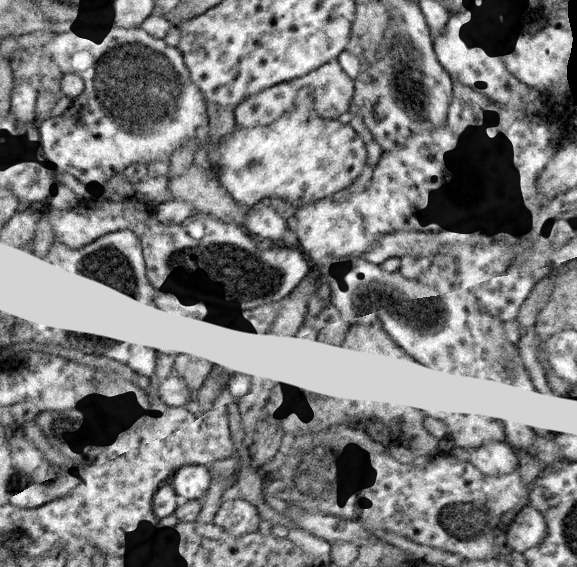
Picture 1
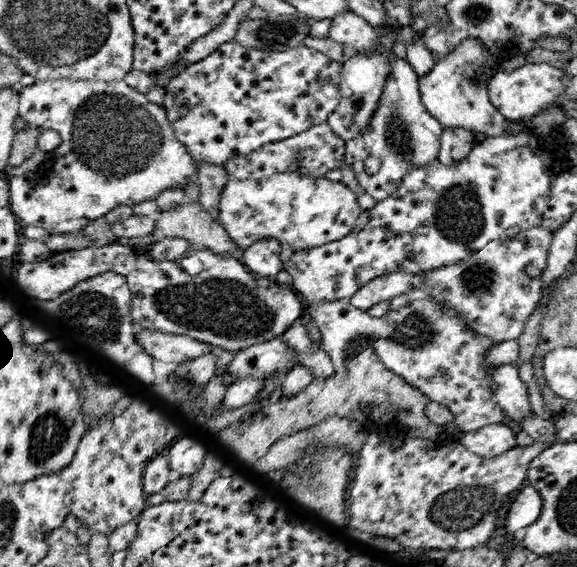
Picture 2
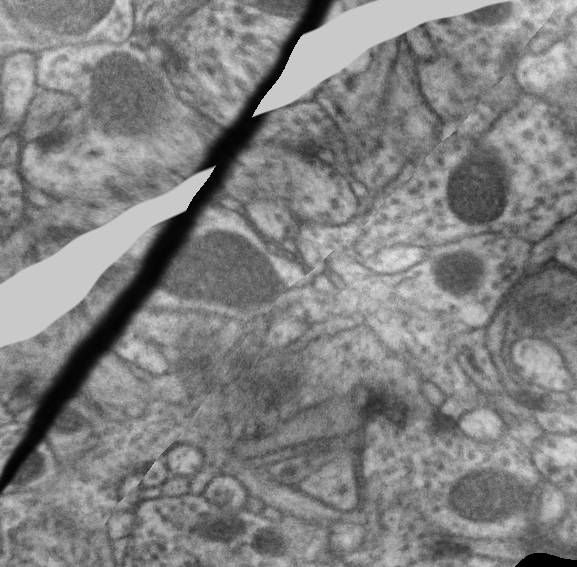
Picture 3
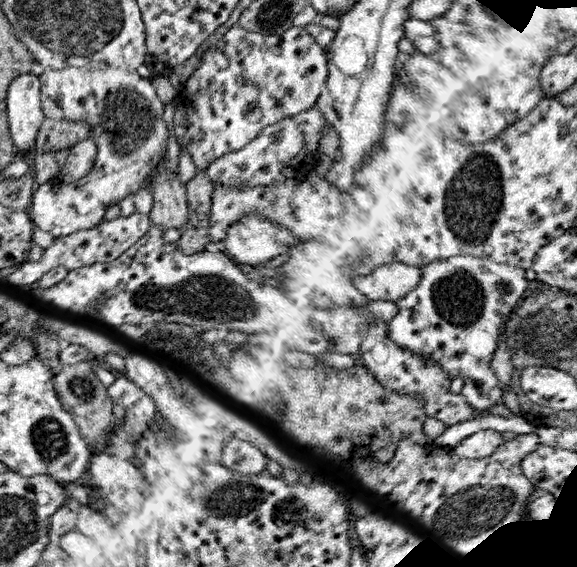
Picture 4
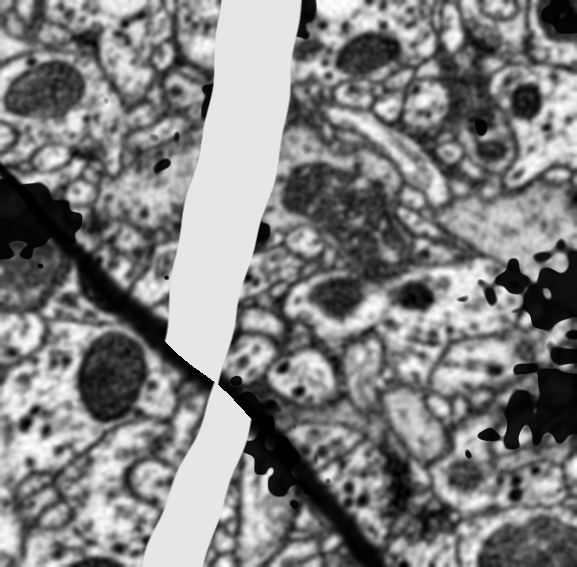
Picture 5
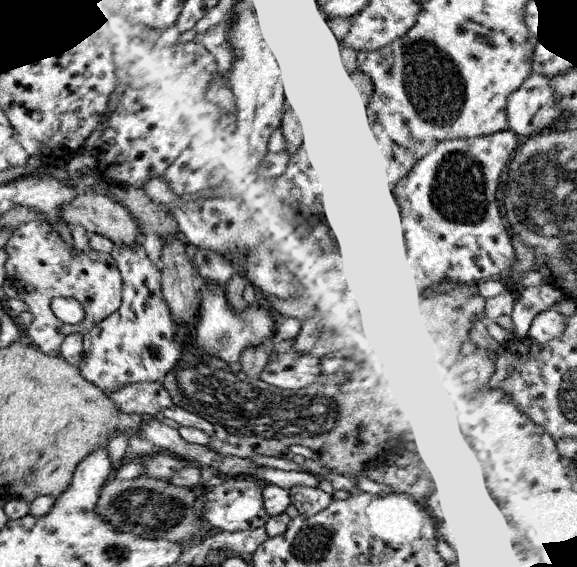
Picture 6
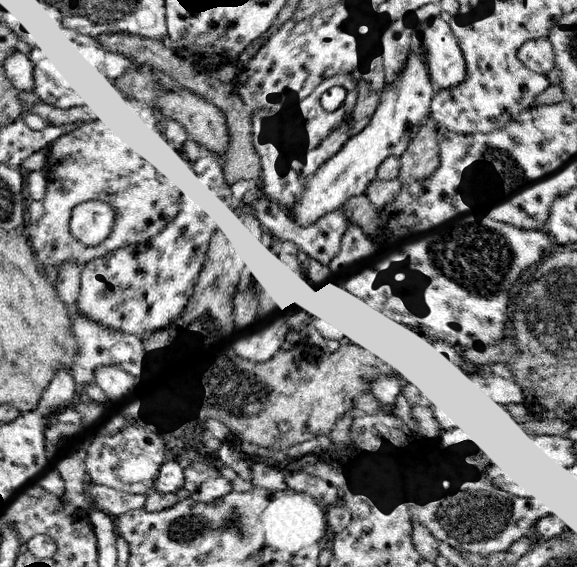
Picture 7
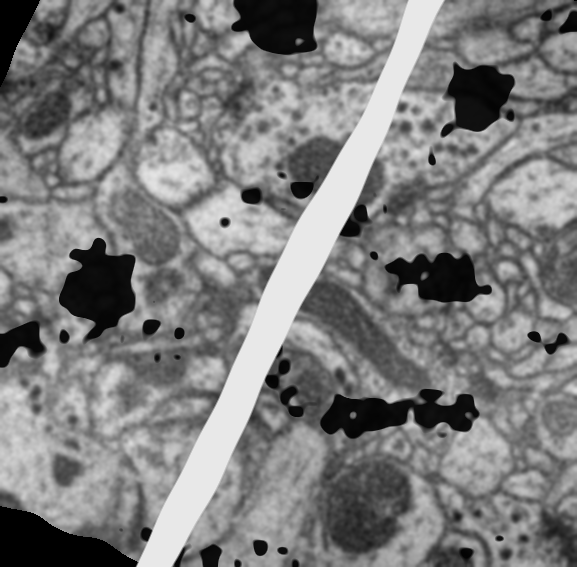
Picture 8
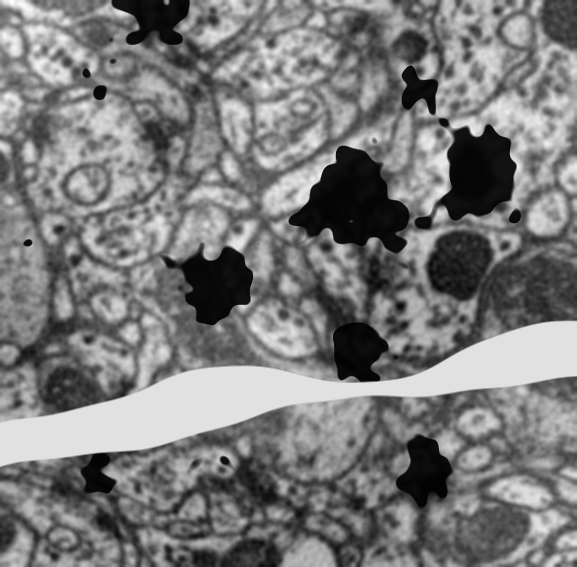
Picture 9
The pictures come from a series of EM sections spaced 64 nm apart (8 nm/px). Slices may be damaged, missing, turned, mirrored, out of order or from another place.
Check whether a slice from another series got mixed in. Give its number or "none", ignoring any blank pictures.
8

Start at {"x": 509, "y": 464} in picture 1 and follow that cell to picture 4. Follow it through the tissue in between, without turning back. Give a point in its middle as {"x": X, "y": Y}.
{"x": 481, "y": 444}

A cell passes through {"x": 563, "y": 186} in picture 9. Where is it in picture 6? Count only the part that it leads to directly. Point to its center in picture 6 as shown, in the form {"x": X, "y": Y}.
{"x": 549, "y": 59}

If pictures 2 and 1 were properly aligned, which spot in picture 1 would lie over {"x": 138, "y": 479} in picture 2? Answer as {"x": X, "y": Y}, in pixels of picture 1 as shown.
{"x": 148, "y": 504}

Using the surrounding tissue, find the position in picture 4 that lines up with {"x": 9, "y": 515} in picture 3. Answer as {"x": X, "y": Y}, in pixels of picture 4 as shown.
{"x": 45, "y": 498}

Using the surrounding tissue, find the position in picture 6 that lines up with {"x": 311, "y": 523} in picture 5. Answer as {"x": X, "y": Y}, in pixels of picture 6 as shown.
{"x": 200, "y": 34}

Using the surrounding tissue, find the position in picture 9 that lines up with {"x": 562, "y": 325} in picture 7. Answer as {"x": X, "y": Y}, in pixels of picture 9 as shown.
{"x": 533, "y": 309}

